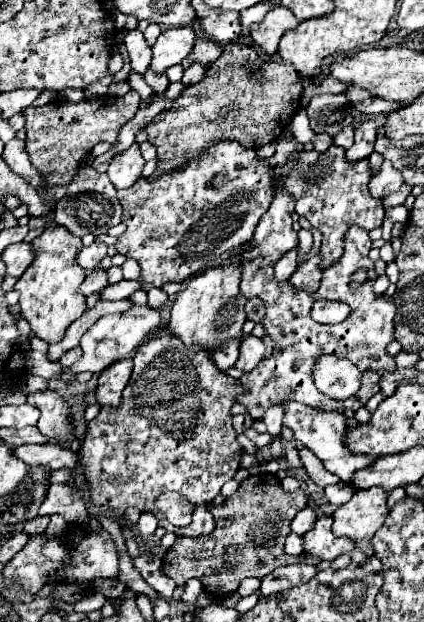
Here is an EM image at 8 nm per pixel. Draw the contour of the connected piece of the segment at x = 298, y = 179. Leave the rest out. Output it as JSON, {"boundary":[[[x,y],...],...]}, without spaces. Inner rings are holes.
{"boundary":[[[332,145],[326,153],[302,151],[296,163],[280,167],[286,171],[286,191],[296,199],[296,211],[300,215],[312,215],[312,227],[318,227],[324,235],[320,253],[322,267],[330,267],[342,255],[344,235],[352,225],[366,227],[368,231],[382,225],[384,207],[380,199],[374,199],[368,191],[370,161],[362,159],[356,163],[346,161],[344,149]]]}

